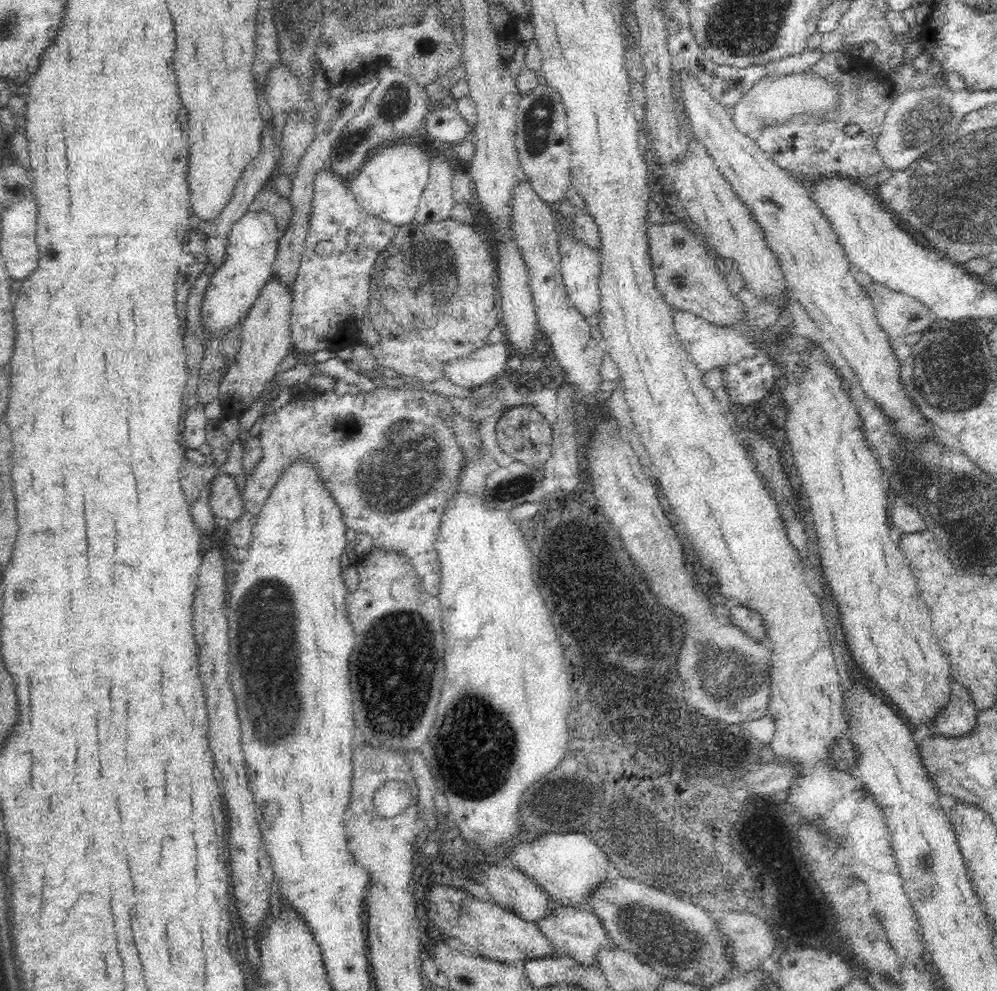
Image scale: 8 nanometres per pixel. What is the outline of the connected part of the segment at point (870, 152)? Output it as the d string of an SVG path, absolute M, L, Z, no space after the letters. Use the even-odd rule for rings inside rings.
M842 51L823 53L822 58L807 68L807 72L825 78L827 82L837 85L839 101L835 109L823 117L818 115L791 116L783 123L764 126L760 136L755 139L758 147L772 158L772 161L790 175L798 179L819 180L820 178L841 176L842 178L867 178L883 170L883 159L877 150L877 138L882 131L882 120L886 116L895 96L906 90L926 88L928 86L946 86L942 77L934 77L928 71L914 69L910 64L902 65L891 78L870 77L870 72L854 72L858 64ZM848 123L858 124L860 134L854 137L844 133Z

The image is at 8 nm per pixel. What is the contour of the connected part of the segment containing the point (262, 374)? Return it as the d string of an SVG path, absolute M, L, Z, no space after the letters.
M271 276L244 316L238 354L228 366L219 386L222 419L241 417L250 410L250 405L262 394L268 381L276 374L278 364L293 346L290 320L292 302L293 291L288 289L286 283L280 283L280 279Z

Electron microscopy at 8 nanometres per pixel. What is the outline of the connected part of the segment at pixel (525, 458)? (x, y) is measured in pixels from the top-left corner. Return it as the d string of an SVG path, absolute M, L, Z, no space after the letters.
M526 405L506 411L498 421L496 432L500 450L512 456L515 461L534 470L543 470L544 464L551 456L553 428L546 424L544 416L536 410L535 405Z

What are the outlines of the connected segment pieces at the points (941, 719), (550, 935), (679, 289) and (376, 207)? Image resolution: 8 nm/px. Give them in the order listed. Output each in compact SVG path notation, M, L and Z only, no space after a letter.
M953 678L952 692L950 692L950 700L948 700L948 706L940 710L938 718L932 722L932 726L925 729L926 734L929 736L944 735L946 737L959 737L963 734L968 734L969 730L976 724L977 708L974 701L970 696L970 693L964 689L964 686L956 682L956 678Z
M558 903L558 908L554 908L547 918L540 920L538 929L546 936L546 939L554 945L557 953L568 954L583 966L596 964L596 952L600 950L612 950L615 948L614 941L608 937L608 933L603 923L594 913L586 908L572 908L571 906L563 906Z
M670 224L647 226L650 259L655 275L656 289L672 308L695 314L716 326L732 326L746 318L738 295L730 293L725 274L721 273L716 262L710 258L705 246L686 226Z
M404 140L378 148L358 170L358 176L351 184L351 192L366 213L397 227L412 223L422 192L428 184L429 160L427 147L422 142Z

